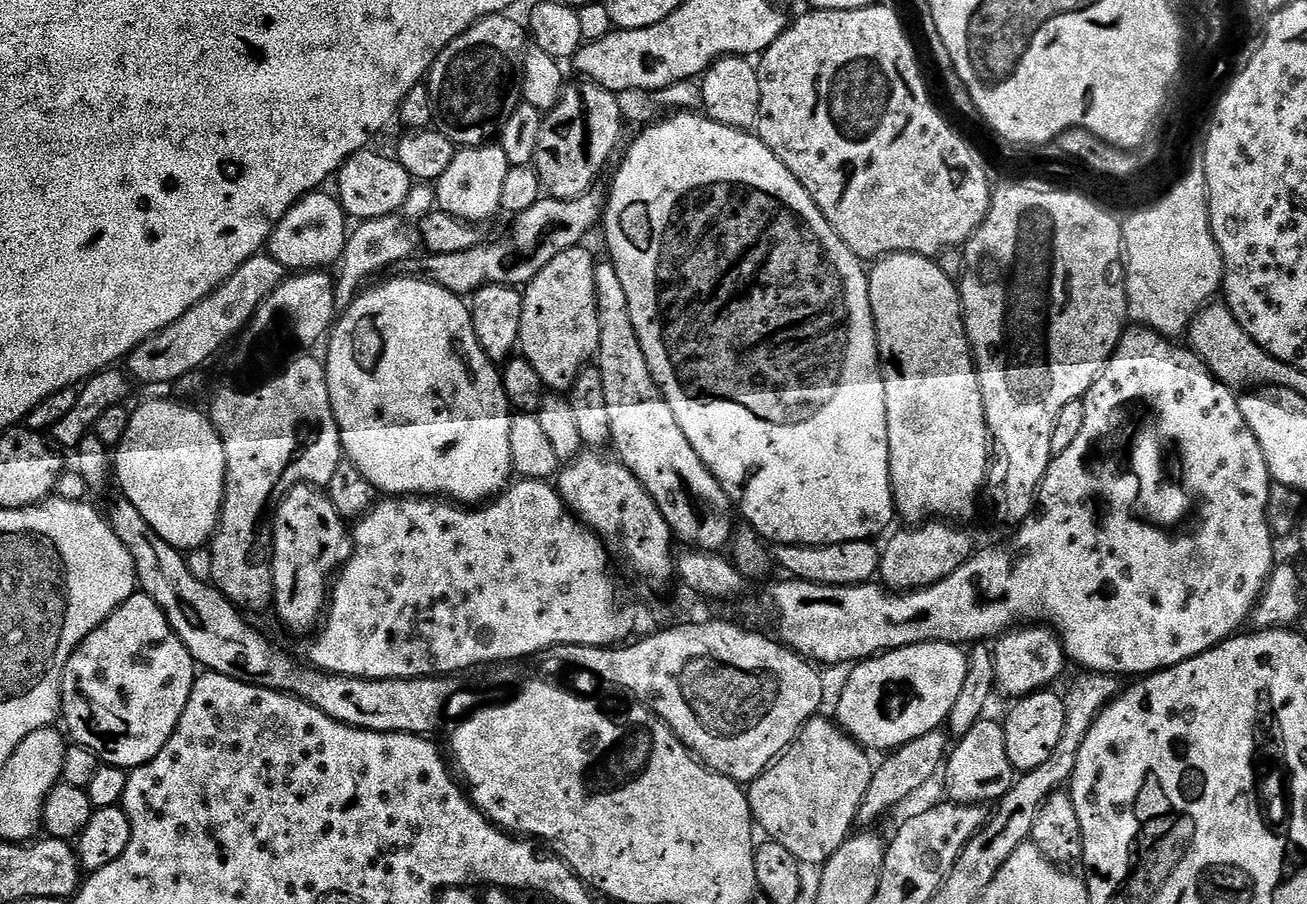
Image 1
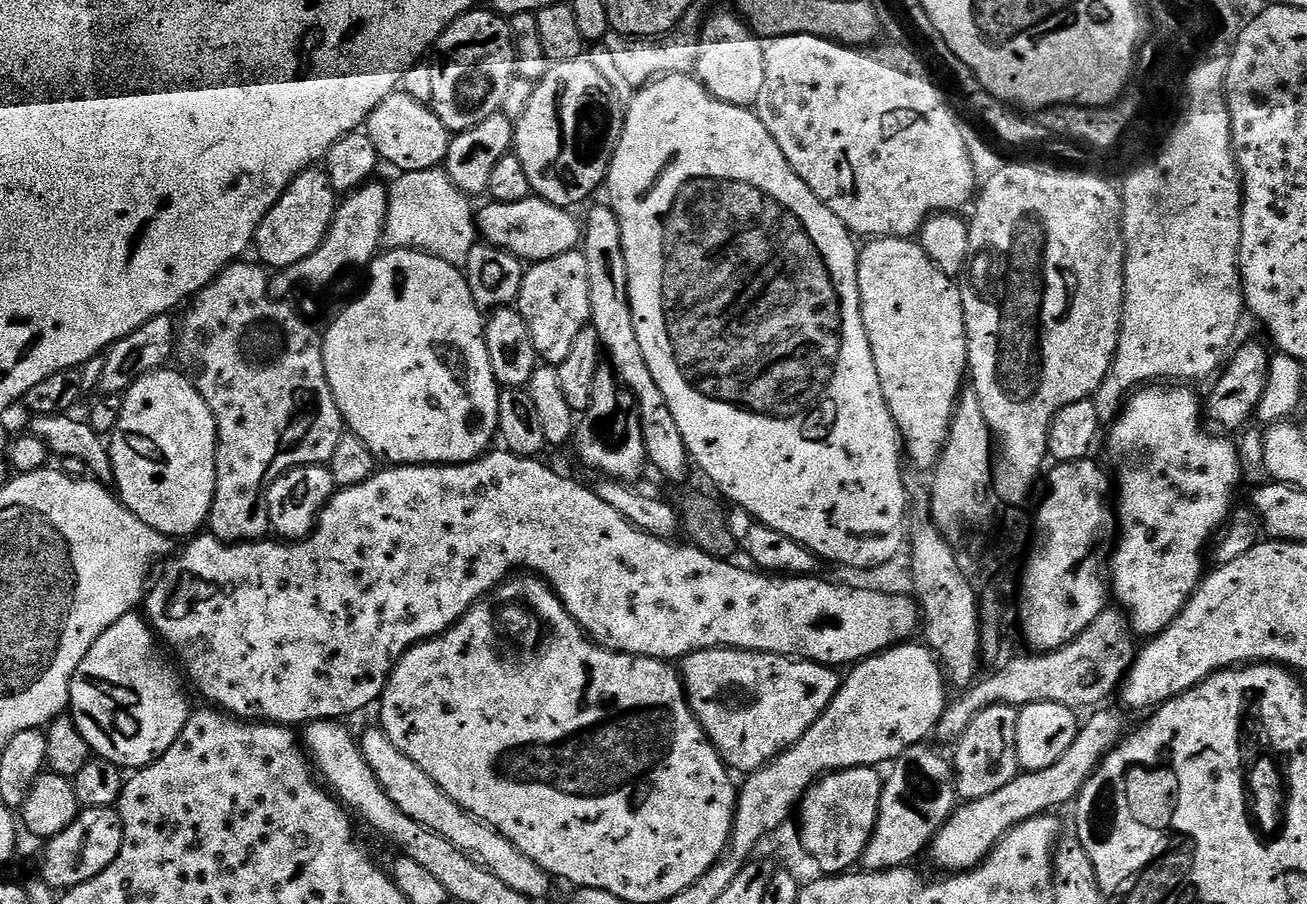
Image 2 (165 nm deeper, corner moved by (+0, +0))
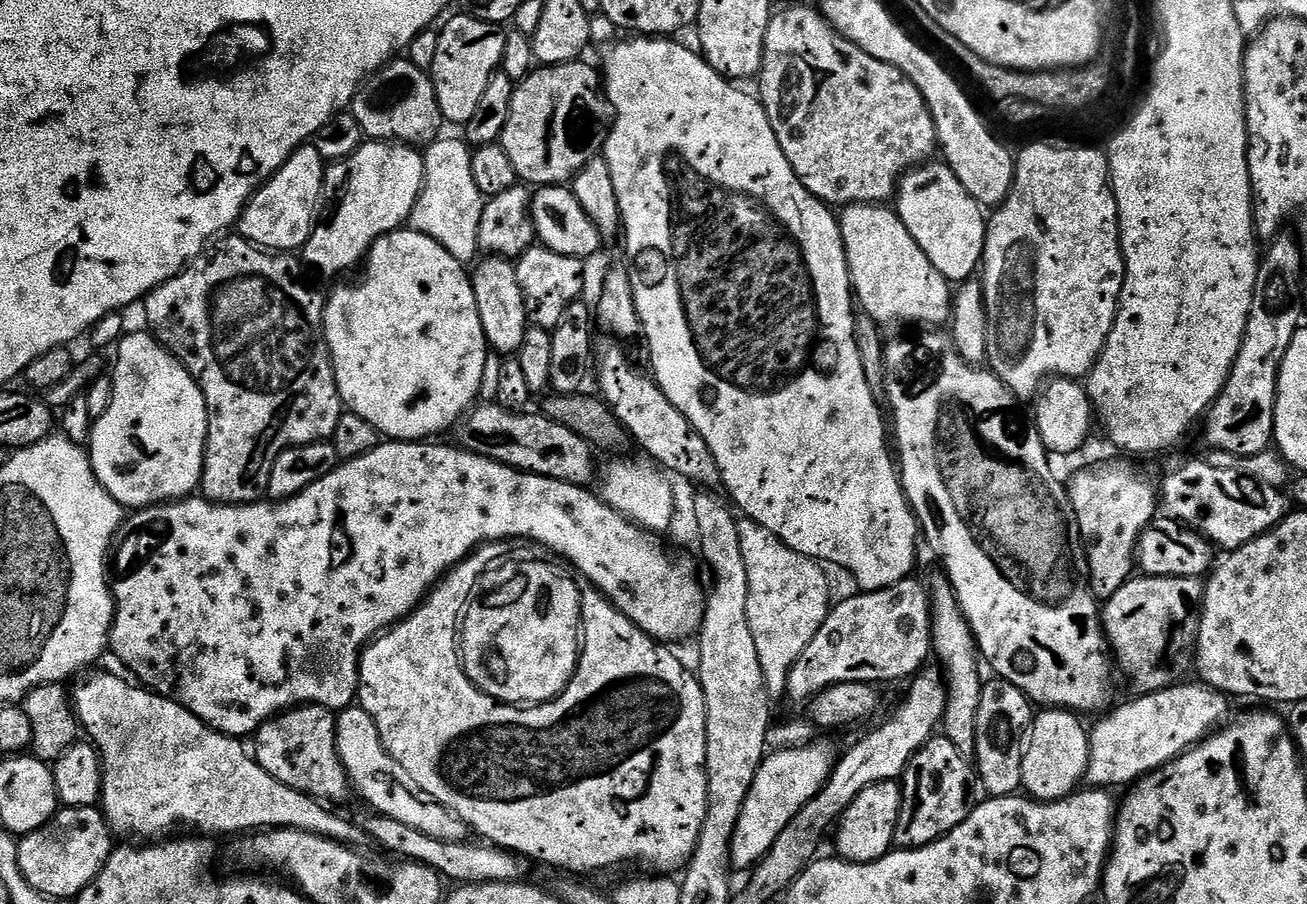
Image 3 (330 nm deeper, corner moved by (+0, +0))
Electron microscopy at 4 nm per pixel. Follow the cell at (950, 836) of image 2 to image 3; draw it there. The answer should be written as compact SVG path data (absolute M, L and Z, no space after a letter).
M1203 682L1188 683L1137 695L1137 700L1121 708L1113 707L1097 719L1101 720L1096 725L1091 725L1086 780L1092 788L1116 790L1119 784L1135 784L1141 776L1157 772L1189 748L1196 747L1229 719L1229 697Z

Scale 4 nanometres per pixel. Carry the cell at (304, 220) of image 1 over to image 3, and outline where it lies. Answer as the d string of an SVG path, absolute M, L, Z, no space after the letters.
M315 146L299 148L248 201L238 221L239 235L249 244L269 252L299 253L318 223L325 167L326 162L320 157Z

